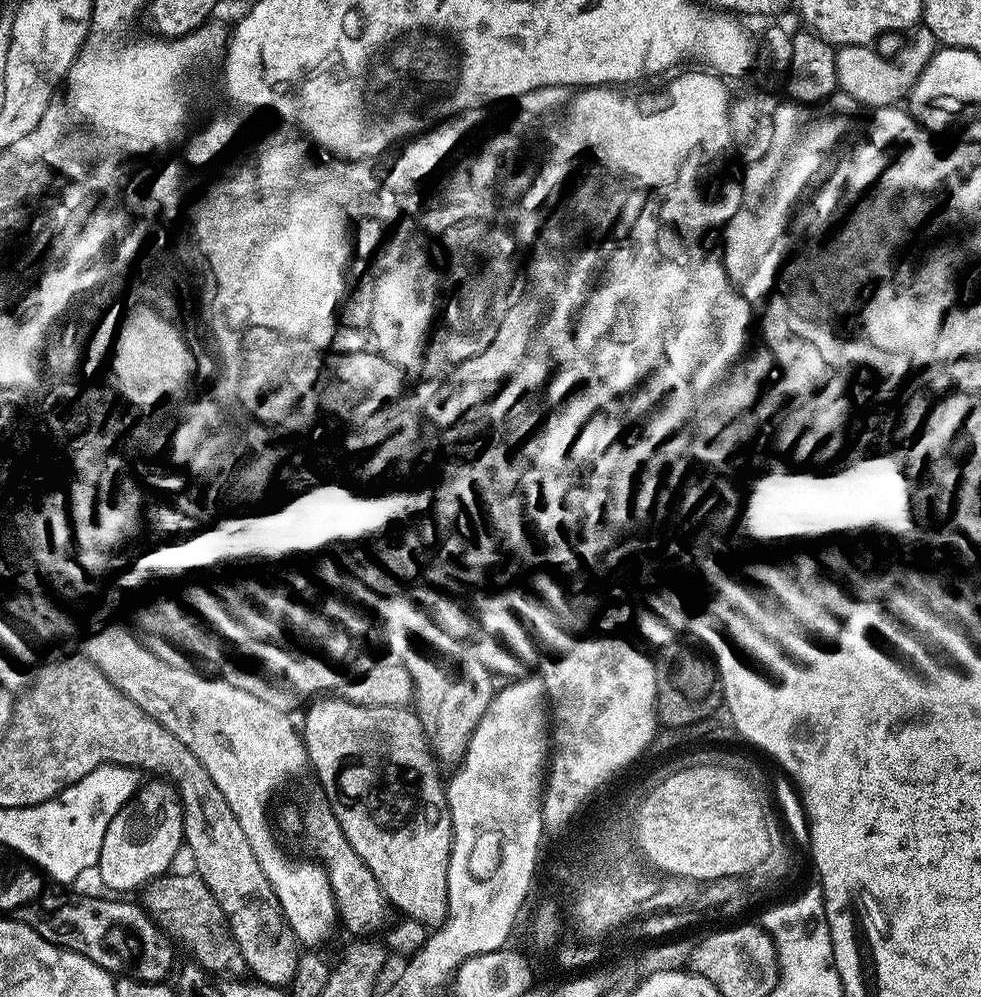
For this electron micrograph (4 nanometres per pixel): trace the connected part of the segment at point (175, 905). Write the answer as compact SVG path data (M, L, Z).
M169 874L162 876L157 880L153 880L140 896L140 904L146 913L151 917L154 923L159 926L165 935L174 939L185 946L190 952L189 956L195 963L207 973L218 976L218 974L226 974L230 978L240 978L247 973L248 967L245 962L245 956L242 955L240 945L236 941L236 936L229 926L228 916L219 906L217 899L214 898L213 892L209 889L208 884L202 882L200 876L189 874L189 876L176 876L177 874Z

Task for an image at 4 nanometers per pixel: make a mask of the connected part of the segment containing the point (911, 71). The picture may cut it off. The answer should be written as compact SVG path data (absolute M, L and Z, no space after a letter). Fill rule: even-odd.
M921 27L913 31L911 36L912 41L897 54L896 60L887 60L886 57L879 56L875 52L877 49L872 46L840 48L836 54L839 91L845 92L850 99L857 100L862 107L872 108L871 110L899 105L911 92L916 79L923 74L926 66L935 58L938 51L938 41L930 29Z

